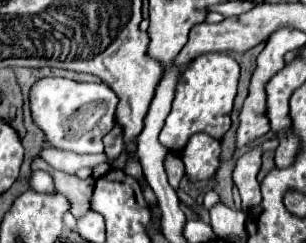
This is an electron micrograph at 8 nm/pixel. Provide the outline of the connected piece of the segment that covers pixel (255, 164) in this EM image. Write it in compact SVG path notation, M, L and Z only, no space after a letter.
M255 147L249 153L241 155L235 163L233 181L241 196L241 211L248 212L251 207L257 207L261 203L261 191L257 181L259 167L261 167L261 147Z

